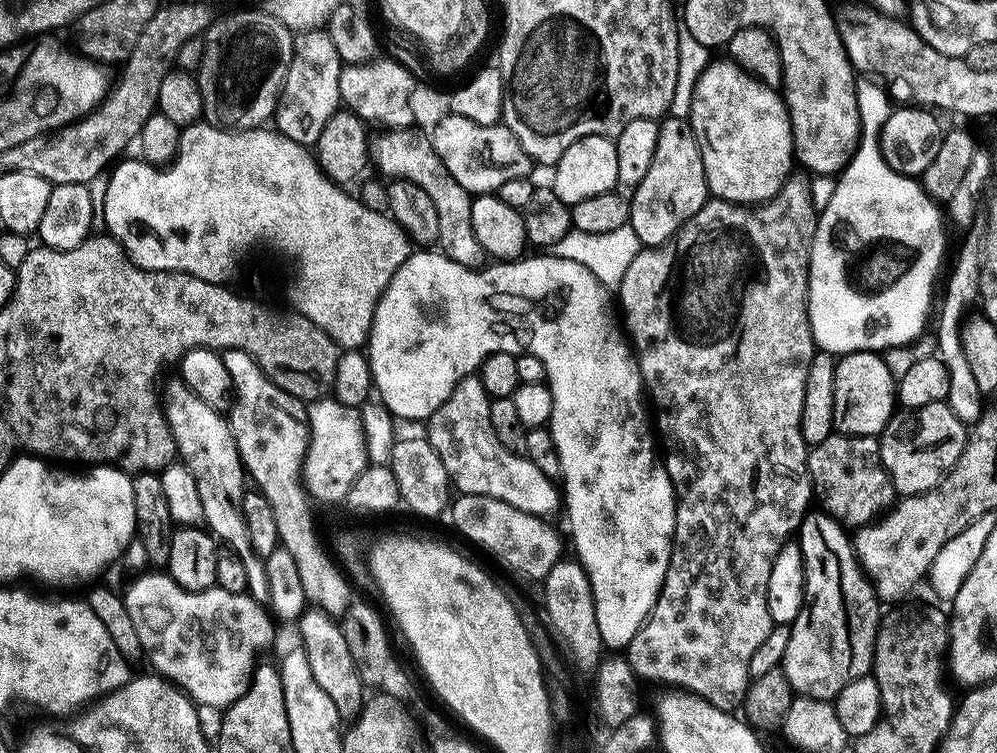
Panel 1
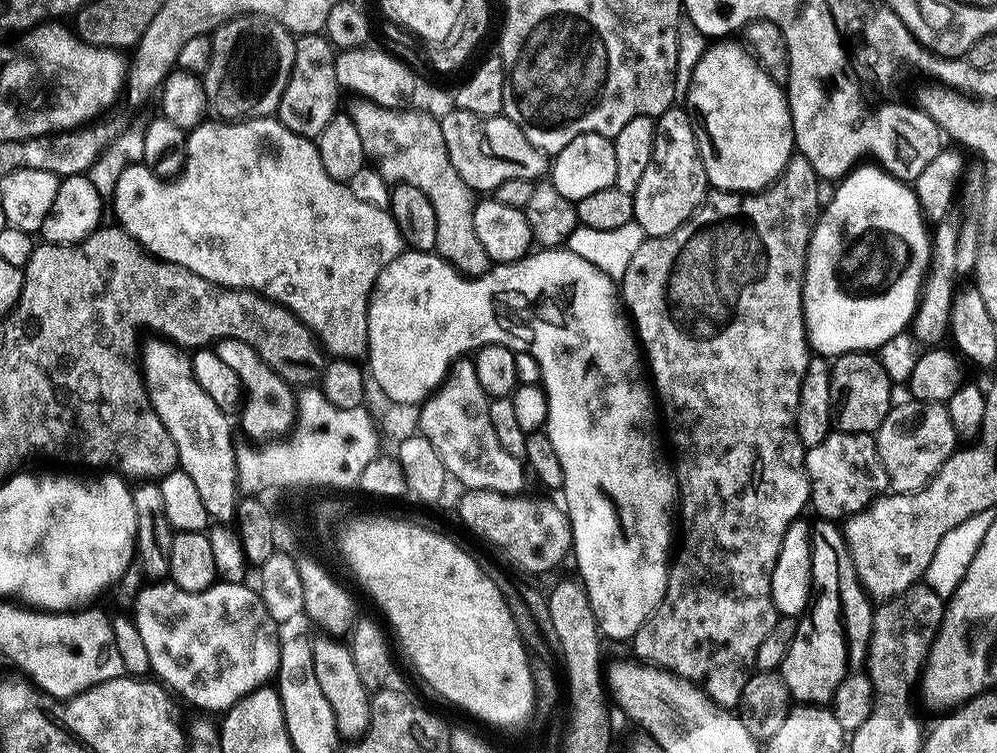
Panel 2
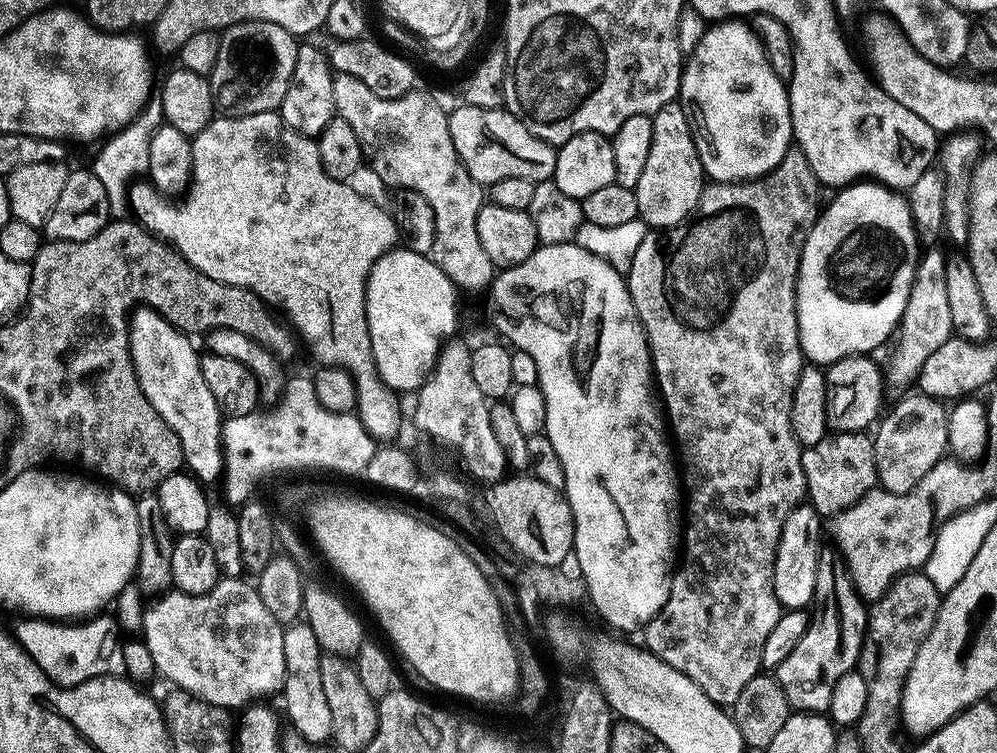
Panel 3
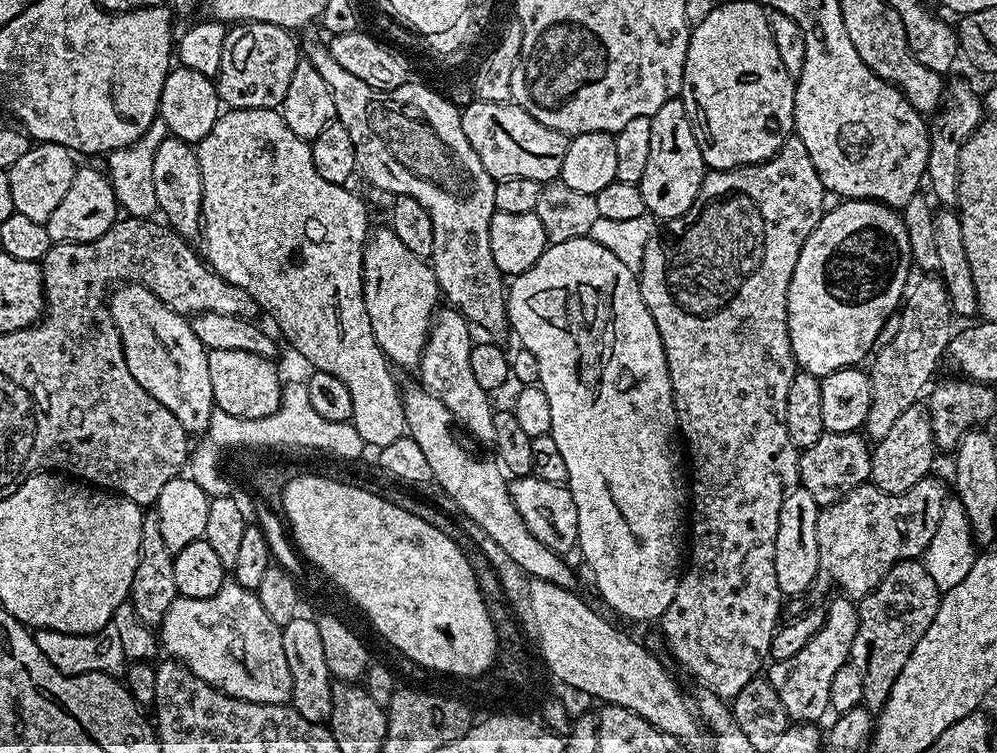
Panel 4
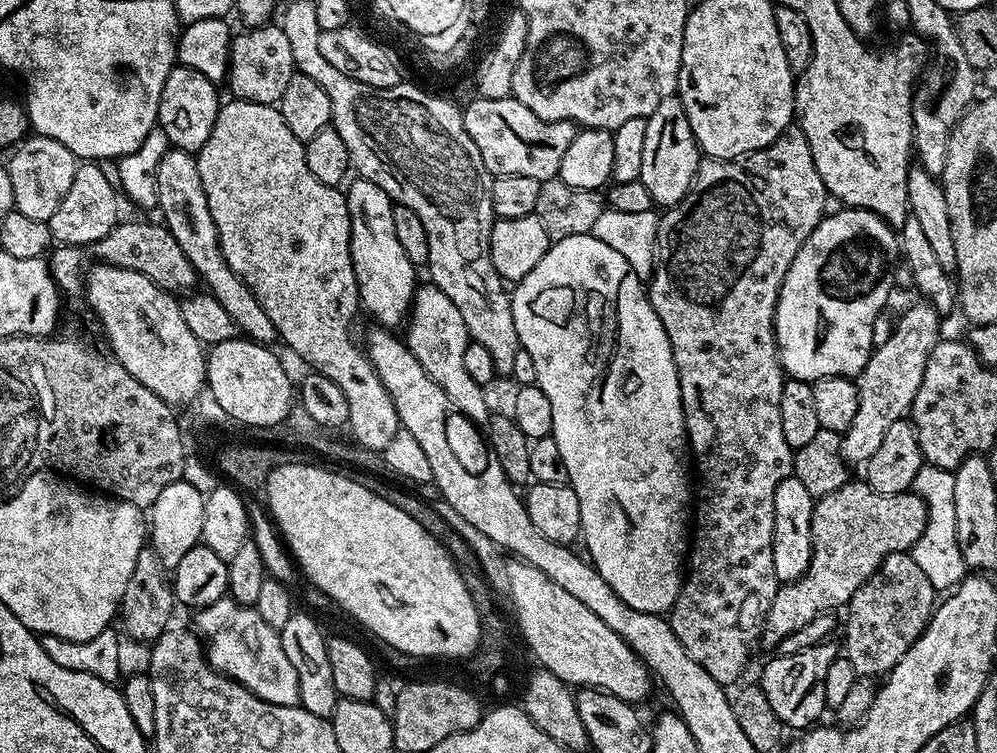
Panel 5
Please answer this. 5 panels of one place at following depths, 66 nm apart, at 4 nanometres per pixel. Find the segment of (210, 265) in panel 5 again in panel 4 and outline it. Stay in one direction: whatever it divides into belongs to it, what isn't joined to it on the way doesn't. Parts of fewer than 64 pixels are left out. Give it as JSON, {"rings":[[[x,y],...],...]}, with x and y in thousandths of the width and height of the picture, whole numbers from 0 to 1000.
{"rings":[[[170,181],[154,205],[154,263],[163,291],[184,319],[196,320],[203,308],[203,231],[197,197],[183,185]]]}

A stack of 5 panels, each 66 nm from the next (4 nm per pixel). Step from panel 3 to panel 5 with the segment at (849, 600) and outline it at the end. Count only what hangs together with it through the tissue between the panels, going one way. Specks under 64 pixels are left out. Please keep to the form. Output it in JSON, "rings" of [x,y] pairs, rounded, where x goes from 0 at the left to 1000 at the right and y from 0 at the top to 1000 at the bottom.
{"rings":[[[835,853],[818,855],[814,861],[809,861],[807,866],[792,869],[791,871],[775,870],[776,874],[762,892],[760,912],[768,922],[772,939],[776,948],[786,960],[787,968],[809,969],[819,960],[822,950],[828,946],[827,904],[828,892],[832,888],[832,882],[841,873],[841,861],[835,857]]]}

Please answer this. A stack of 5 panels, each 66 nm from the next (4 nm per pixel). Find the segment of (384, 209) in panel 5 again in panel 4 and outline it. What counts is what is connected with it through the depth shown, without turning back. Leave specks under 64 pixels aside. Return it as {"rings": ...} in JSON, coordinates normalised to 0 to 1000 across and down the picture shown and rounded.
{"rings":[[[382,300],[370,312],[365,327],[365,400],[367,417],[371,417],[371,445],[377,450],[376,461],[398,490],[420,485],[429,437],[439,413],[437,397],[440,400],[442,393],[432,349],[411,337],[392,303]]]}

